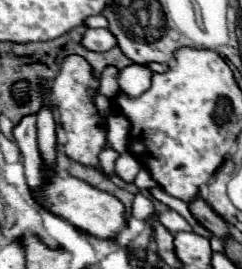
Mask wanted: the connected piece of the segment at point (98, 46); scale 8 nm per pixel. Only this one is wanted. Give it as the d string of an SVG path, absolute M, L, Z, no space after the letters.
M96 28L96 30L86 30L80 44L86 50L94 50L94 52L106 52L110 48L116 46L114 36L106 30L106 28Z

